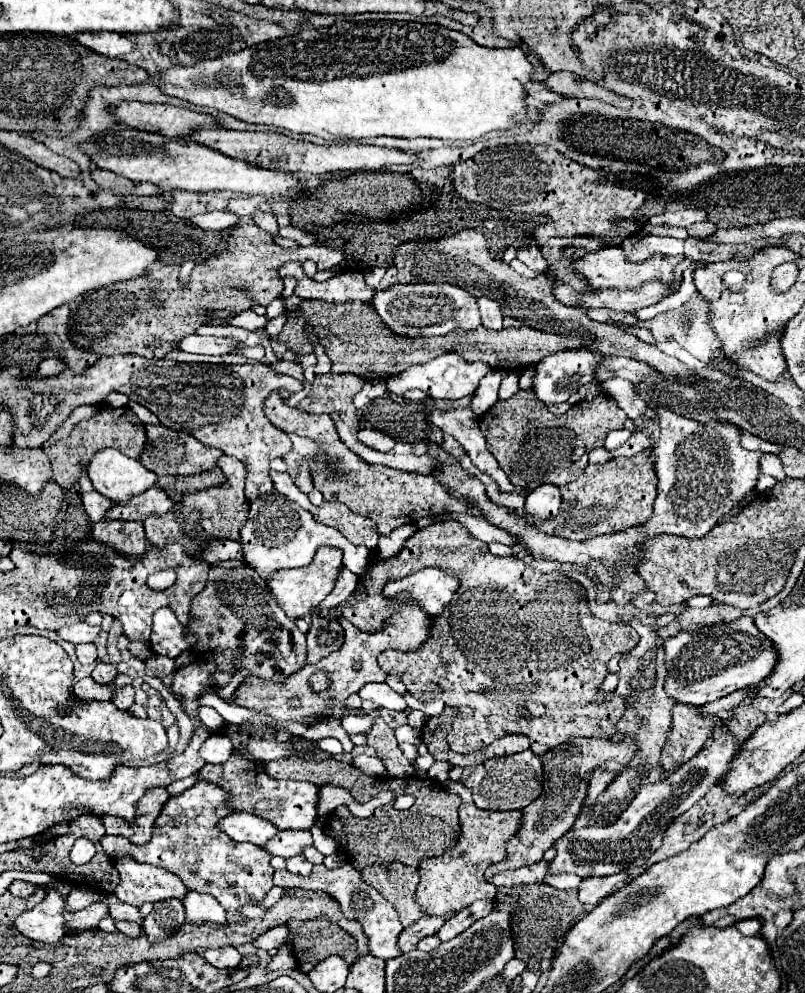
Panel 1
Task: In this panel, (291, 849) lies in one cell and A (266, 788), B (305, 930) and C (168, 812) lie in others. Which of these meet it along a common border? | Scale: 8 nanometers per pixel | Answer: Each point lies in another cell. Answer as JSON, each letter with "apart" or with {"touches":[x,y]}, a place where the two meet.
{"A":{"touches":[294,829]},"B":"apart","C":{"touches":[266,851]}}

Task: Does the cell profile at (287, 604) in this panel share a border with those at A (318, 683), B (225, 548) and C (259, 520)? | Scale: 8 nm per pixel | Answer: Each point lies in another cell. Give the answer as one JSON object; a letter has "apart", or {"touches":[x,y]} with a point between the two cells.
{"A":"apart","B":"apart","C":{"touches":[312,559]}}

